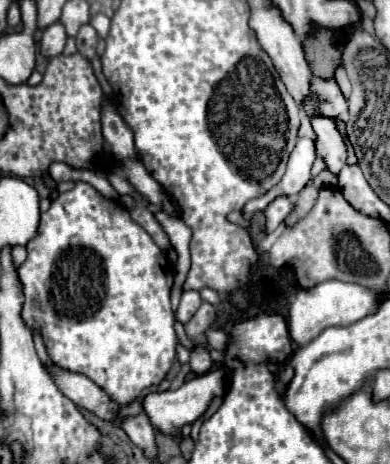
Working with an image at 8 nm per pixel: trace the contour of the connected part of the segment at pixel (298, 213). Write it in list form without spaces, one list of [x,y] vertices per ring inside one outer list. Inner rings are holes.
[[[315,180],[313,186],[305,186],[305,188],[297,194],[295,208],[293,208],[293,212],[291,212],[291,214],[287,216],[287,220],[285,220],[287,226],[297,224],[297,220],[303,220],[303,218],[311,212],[313,204],[315,204],[315,200],[317,200],[317,192],[319,192],[321,186],[325,186],[325,184],[321,184],[319,180]]]

